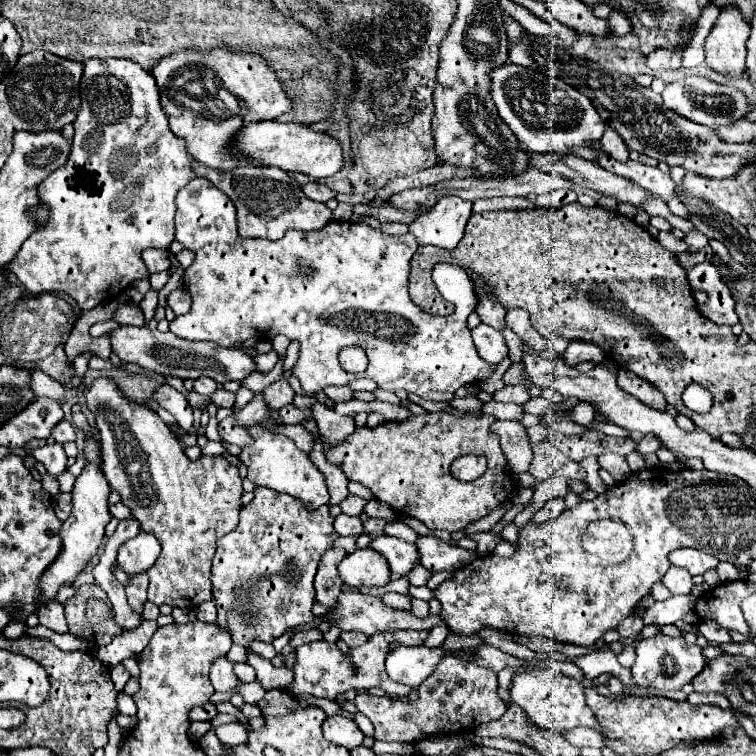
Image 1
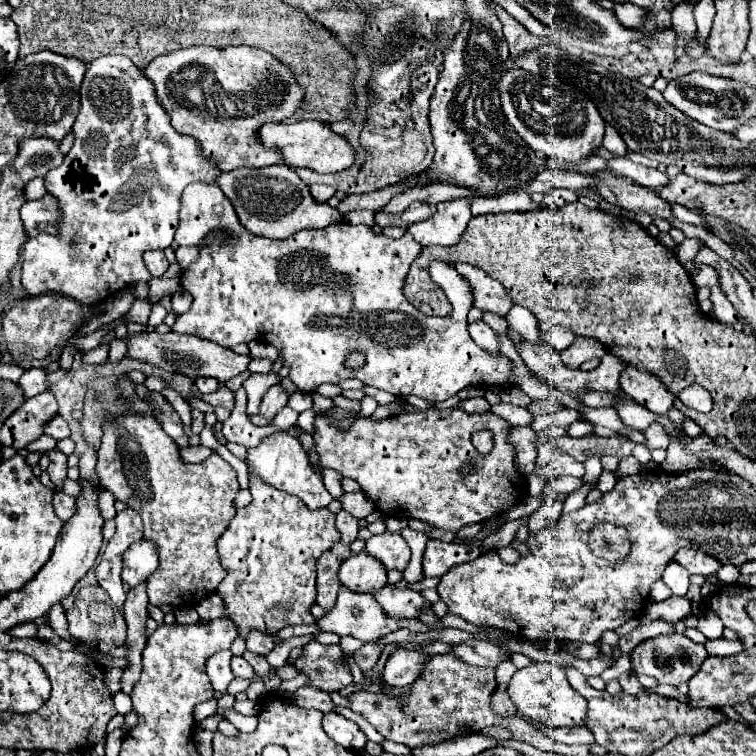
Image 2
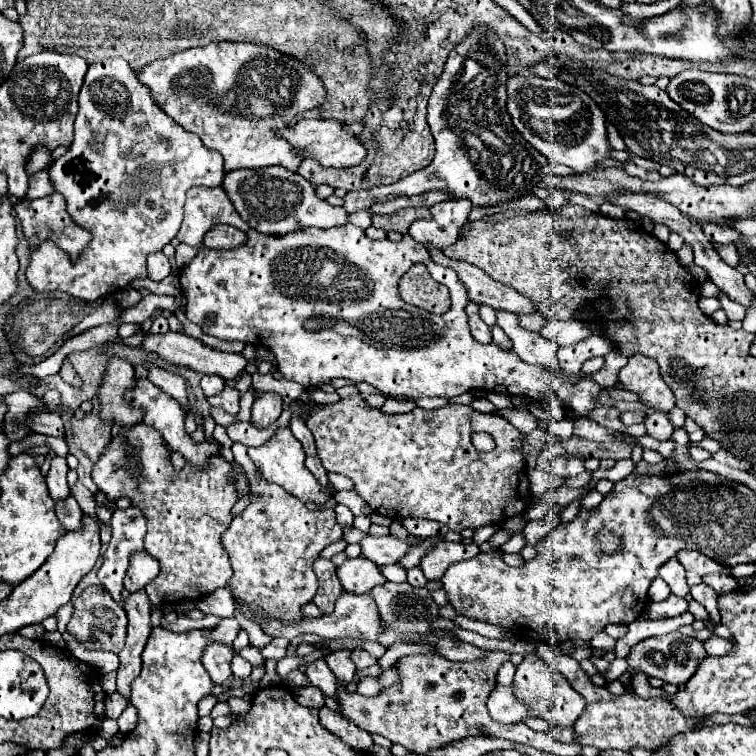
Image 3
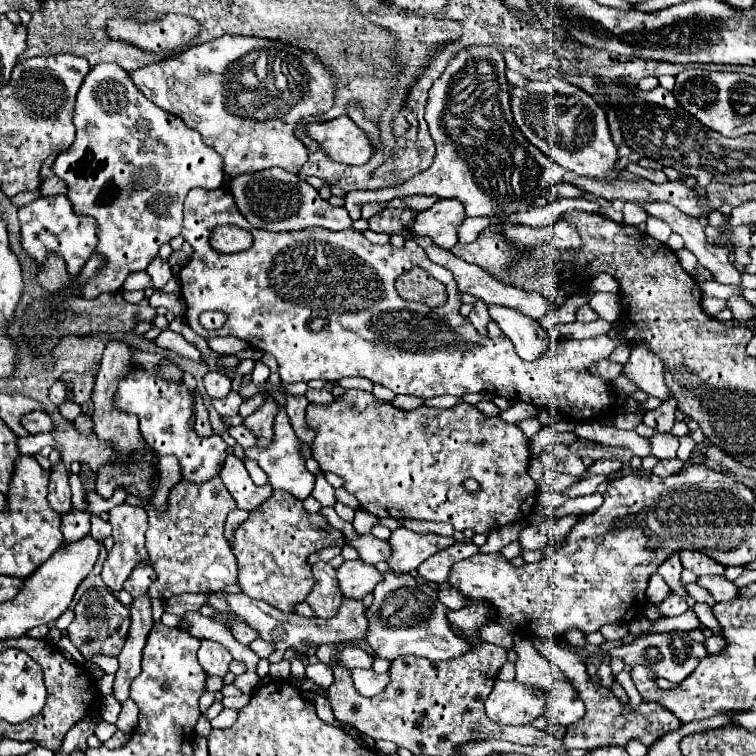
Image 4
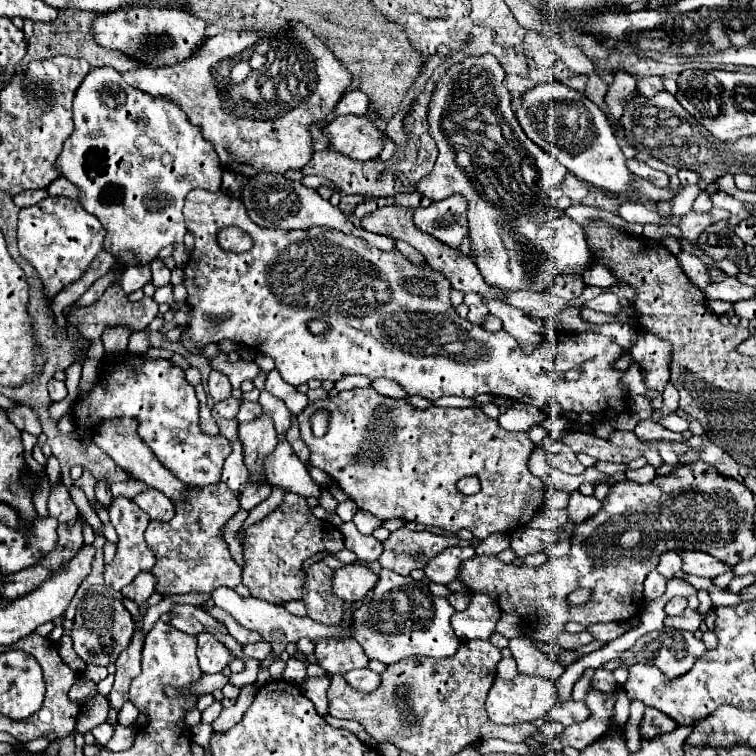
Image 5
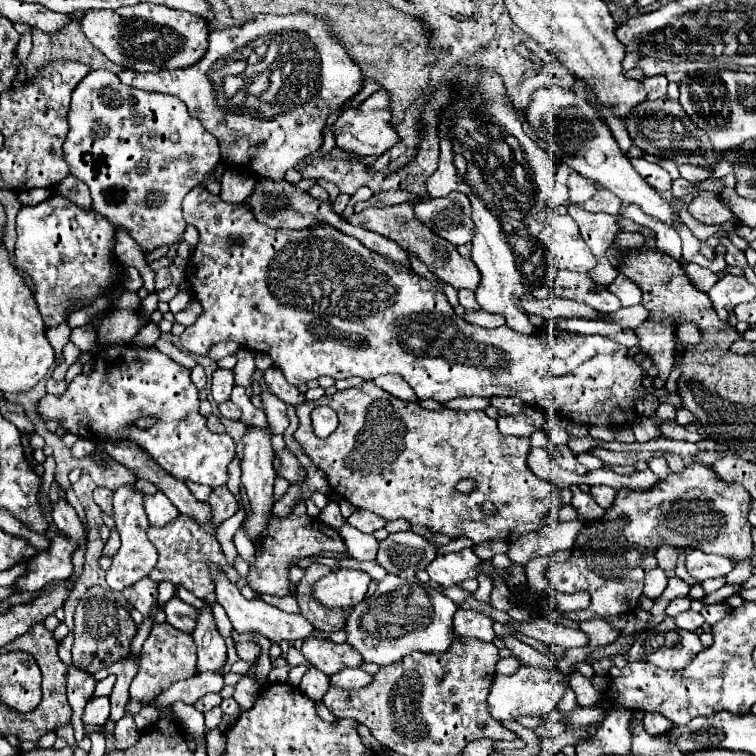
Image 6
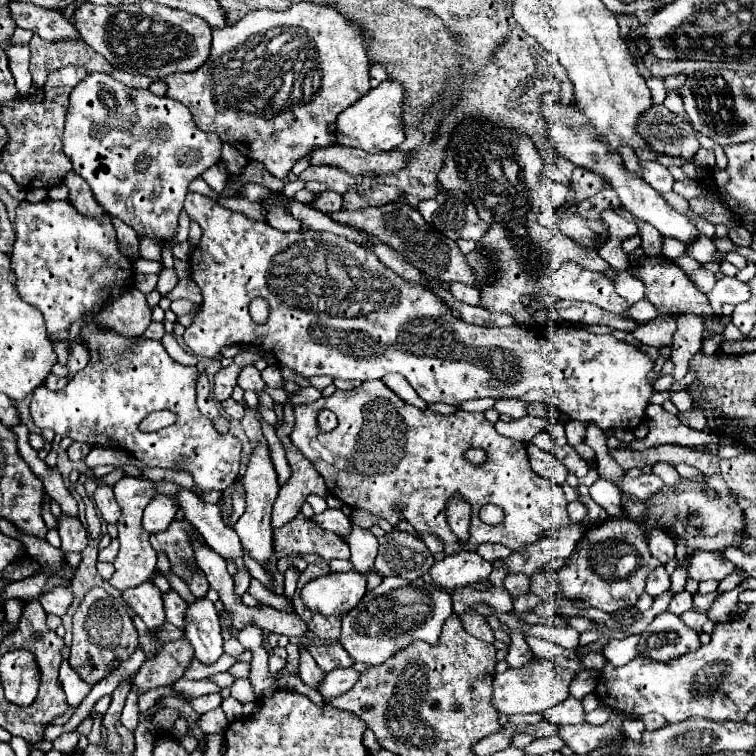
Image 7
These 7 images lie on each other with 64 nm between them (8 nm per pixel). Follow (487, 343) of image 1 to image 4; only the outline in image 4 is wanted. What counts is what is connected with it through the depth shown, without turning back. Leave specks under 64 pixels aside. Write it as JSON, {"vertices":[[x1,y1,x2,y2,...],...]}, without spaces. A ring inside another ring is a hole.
{"vertices":[[476,300,476,302,474,302,474,308,472,308,470,316,468,316,468,320,478,328,478,332,486,334,486,324,490,322,488,306,484,306,484,304,482,304,482,300]]}

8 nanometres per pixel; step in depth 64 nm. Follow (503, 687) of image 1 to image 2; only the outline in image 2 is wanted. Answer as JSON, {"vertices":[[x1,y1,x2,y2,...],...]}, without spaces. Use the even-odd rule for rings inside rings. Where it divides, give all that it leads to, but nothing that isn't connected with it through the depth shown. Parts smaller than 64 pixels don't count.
{"vertices":[[504,660,504,662,500,662,500,666,496,668,496,682,498,682,498,688,508,688,508,684,510,684,510,680,512,680,512,676,514,676,514,672,516,672,516,666,510,662,510,660]]}

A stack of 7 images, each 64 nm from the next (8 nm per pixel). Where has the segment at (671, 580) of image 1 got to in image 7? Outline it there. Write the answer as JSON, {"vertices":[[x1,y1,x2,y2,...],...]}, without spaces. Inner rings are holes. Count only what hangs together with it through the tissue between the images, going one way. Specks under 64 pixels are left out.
{"vertices":[[660,528,646,530,646,542,648,542,650,554,654,558,658,558,662,564,666,564,668,560,674,558,674,540]]}

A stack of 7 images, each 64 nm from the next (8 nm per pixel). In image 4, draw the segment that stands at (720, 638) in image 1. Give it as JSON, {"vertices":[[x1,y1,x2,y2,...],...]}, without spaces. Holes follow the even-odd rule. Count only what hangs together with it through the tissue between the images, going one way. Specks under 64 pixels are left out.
{"vertices":[[686,584,686,592,696,600,696,602,706,602,710,606,714,606,714,598,708,594,708,590,704,590,698,584]]}

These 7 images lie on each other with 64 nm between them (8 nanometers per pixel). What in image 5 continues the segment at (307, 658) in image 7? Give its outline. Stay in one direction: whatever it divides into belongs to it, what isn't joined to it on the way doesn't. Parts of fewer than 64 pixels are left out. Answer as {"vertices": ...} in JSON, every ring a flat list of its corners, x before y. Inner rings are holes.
{"vertices":[[308,676,302,682,304,696,314,702,314,706,316,706,320,716,324,716,328,712,328,702,326,702,328,686,330,686,330,678,328,676]]}

